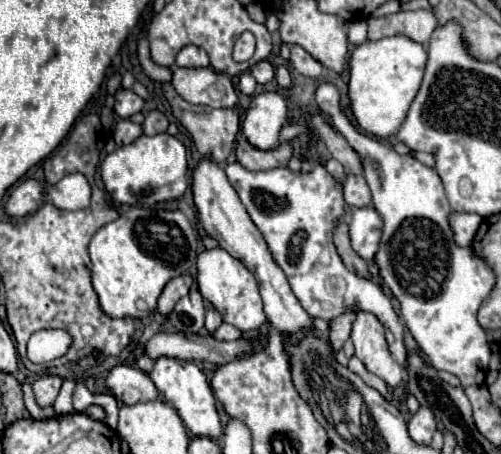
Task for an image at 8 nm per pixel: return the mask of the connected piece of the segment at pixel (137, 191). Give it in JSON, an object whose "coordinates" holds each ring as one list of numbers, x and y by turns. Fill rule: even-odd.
{"coordinates":[[160,133,154,137,142,135,132,145,120,147,118,151,110,153,100,165,102,181,110,197,118,203,126,203,132,207,150,207,162,201,182,199,188,189,188,159,186,147,182,141,168,133]]}

